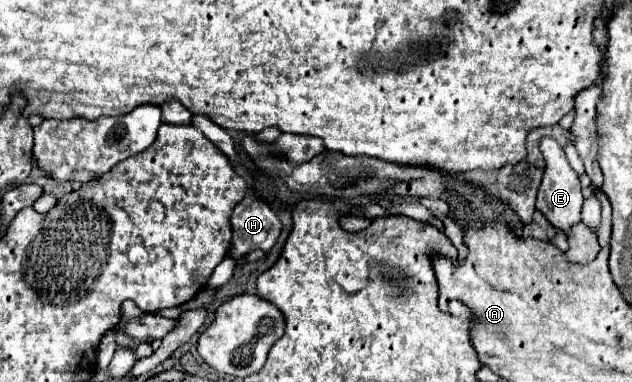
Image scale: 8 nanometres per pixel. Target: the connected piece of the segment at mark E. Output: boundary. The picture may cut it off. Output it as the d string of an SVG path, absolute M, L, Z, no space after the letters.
M545 136L541 138L541 154L545 158L545 172L543 172L543 180L539 186L539 194L537 194L537 210L543 212L543 216L561 230L569 230L573 224L577 224L581 220L581 206L583 206L583 196L581 196L581 184L579 184L579 176L577 172L569 166L563 148L557 144L557 140Z

